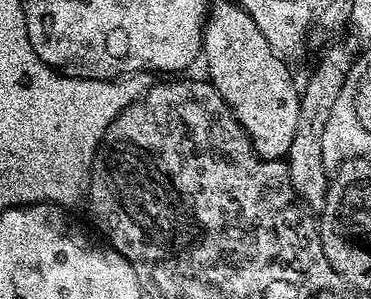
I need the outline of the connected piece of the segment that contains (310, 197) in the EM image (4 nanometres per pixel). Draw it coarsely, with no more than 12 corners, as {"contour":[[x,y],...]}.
{"contour":[[324,50],[303,83],[287,156],[296,197],[324,209],[330,181],[322,132],[354,61]]}

